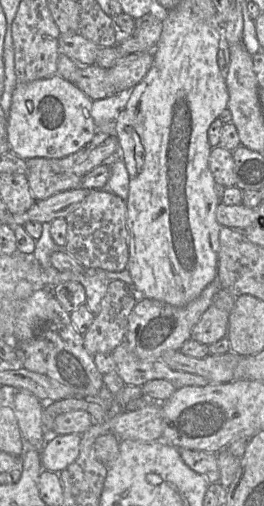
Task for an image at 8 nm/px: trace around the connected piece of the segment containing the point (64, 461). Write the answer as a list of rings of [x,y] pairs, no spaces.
[[[77,433],[58,435],[47,441],[41,451],[43,469],[60,473],[78,457],[81,435]]]

